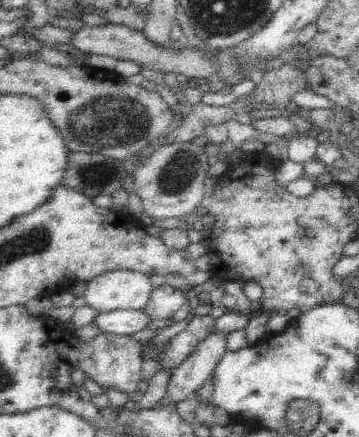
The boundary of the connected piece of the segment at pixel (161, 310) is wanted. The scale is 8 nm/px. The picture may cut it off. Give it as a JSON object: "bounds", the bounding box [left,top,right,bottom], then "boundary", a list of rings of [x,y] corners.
{"bounds":[145,283,186,321],"boundary":[[[167,283],[152,290],[145,310],[148,321],[170,319],[186,302],[186,291],[173,288]]]}

